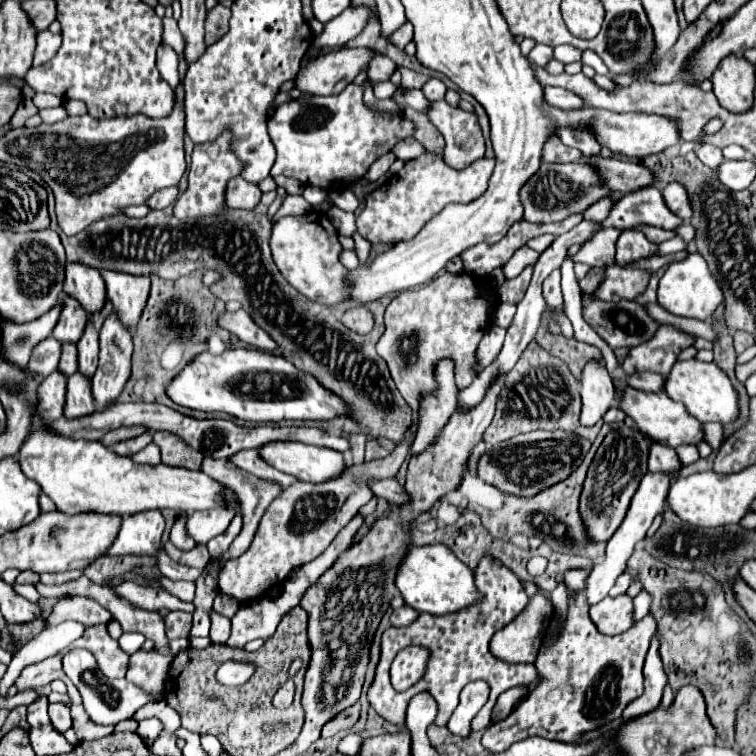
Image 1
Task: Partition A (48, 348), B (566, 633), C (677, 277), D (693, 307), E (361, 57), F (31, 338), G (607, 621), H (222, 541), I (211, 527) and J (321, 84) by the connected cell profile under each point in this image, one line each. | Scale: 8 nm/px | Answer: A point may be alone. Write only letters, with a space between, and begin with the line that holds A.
A
B
C D
E J
F
G
H
I

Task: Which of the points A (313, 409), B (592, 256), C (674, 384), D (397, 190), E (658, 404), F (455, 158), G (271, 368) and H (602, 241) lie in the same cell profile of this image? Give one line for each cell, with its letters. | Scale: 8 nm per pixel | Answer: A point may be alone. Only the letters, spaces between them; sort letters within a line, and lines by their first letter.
A G
B H
C
D
E
F

